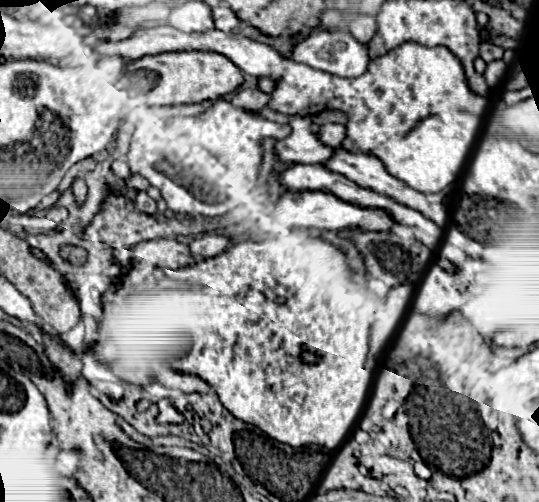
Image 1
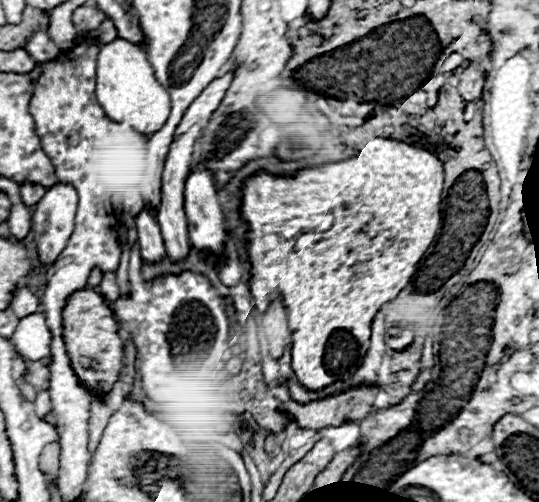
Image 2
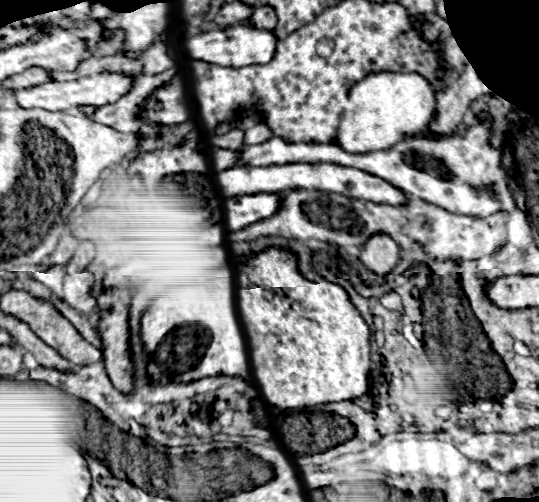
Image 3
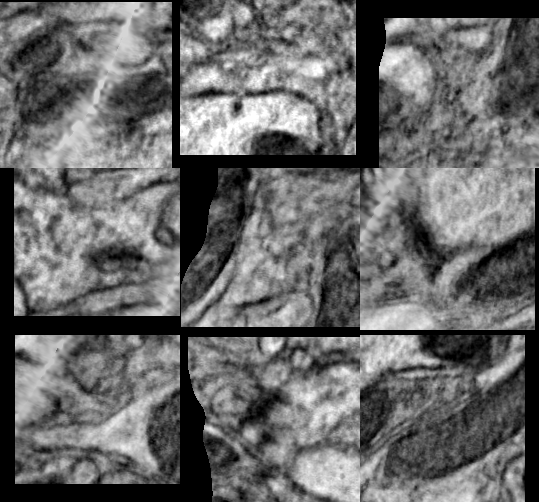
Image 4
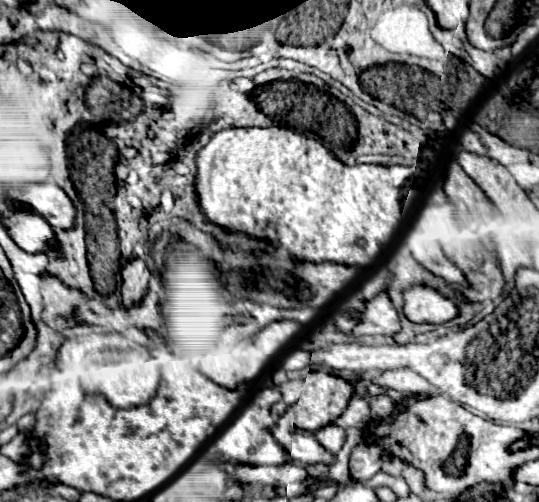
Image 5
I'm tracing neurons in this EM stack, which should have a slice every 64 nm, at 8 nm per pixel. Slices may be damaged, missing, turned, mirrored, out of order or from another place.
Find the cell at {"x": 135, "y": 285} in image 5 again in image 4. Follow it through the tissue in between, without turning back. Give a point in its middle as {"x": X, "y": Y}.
{"x": 0, "y": 93}

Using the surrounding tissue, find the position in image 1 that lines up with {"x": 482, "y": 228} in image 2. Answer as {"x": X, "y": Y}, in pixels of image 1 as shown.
{"x": 285, "y": 493}

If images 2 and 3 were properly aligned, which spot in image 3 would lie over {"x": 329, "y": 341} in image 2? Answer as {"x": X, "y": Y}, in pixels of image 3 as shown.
{"x": 202, "y": 327}

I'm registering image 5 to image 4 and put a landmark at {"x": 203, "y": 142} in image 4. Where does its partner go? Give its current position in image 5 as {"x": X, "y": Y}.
{"x": 341, "y": 214}

